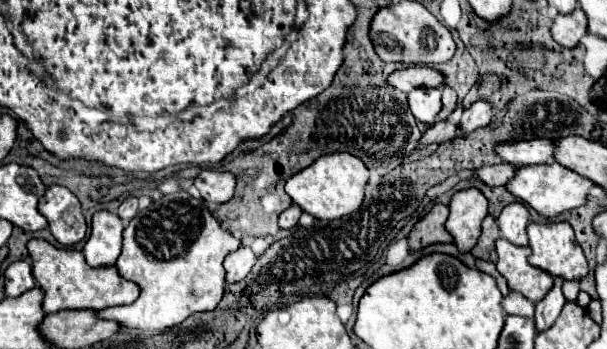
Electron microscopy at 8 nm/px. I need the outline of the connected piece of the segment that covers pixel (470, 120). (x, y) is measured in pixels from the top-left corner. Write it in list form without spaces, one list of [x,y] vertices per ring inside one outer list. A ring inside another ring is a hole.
[[[478,99],[478,101],[472,103],[472,107],[468,107],[468,109],[464,111],[464,115],[462,115],[462,121],[460,121],[462,133],[466,133],[466,131],[470,133],[470,131],[474,131],[474,129],[478,129],[478,127],[486,127],[486,125],[492,121],[494,113],[496,113],[496,109],[492,107],[492,103],[484,101],[484,99]]]

